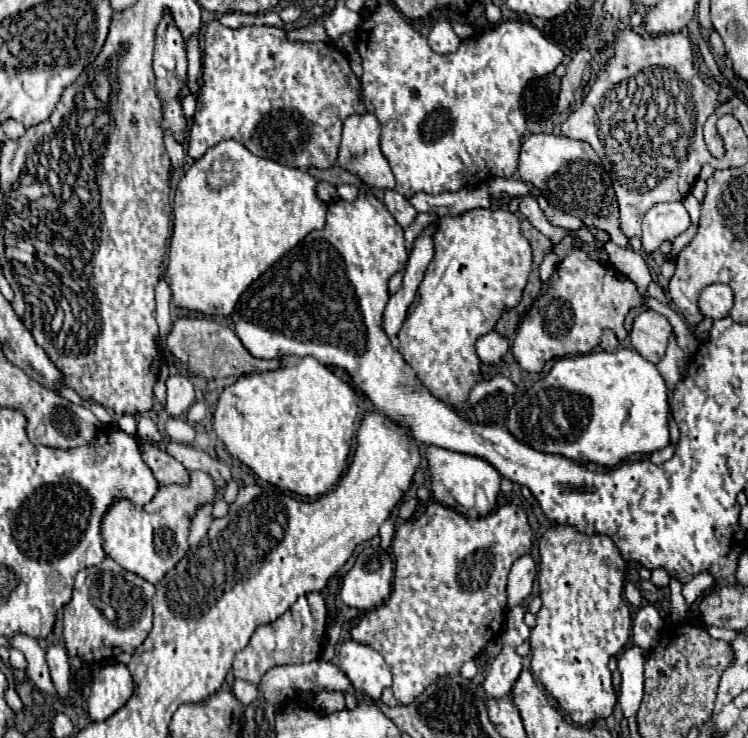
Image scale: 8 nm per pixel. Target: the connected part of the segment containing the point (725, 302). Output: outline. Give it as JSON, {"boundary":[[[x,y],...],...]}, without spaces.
{"boundary":[[[710,285],[700,293],[698,305],[704,317],[710,319],[724,319],[730,315],[732,309],[732,289],[728,285]]]}

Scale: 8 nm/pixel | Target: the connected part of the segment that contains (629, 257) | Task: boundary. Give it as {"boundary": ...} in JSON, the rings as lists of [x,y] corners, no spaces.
{"boundary":[[[606,243],[602,247],[606,249],[606,253],[610,257],[610,263],[618,271],[626,273],[626,277],[630,277],[638,291],[644,295],[644,291],[646,291],[648,283],[652,281],[652,277],[646,261],[642,259],[642,255],[638,255],[634,251],[628,251],[628,249],[622,249],[622,247],[614,245],[614,243]]]}

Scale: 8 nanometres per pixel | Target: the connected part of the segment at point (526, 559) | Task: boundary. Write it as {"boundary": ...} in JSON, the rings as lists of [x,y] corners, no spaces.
{"boundary":[[[530,555],[520,557],[512,565],[510,575],[508,575],[508,585],[506,585],[506,591],[508,591],[508,609],[520,605],[530,595],[534,577],[536,577],[536,563],[534,563],[534,559]]]}

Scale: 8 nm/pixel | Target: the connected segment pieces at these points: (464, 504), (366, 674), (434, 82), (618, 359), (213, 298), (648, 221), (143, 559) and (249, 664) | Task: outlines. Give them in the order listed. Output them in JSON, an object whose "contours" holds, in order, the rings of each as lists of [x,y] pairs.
{"contours":[[[[432,445],[426,449],[426,459],[432,475],[432,495],[438,503],[452,507],[454,511],[466,517],[484,517],[494,509],[502,477],[490,463],[472,455],[464,455]]],[[[348,639],[342,643],[338,657],[340,667],[344,669],[352,685],[366,697],[378,701],[382,697],[382,691],[392,685],[392,673],[388,665],[372,647]]],[[[388,1],[380,3],[378,9],[360,23],[360,27],[356,29],[356,47],[358,53],[362,57],[362,67],[364,67],[364,75],[362,75],[362,97],[364,97],[364,105],[370,113],[376,115],[380,127],[382,127],[382,153],[388,159],[392,173],[396,177],[396,191],[400,195],[404,195],[406,199],[412,197],[418,191],[430,193],[430,195],[438,195],[438,193],[452,193],[452,191],[460,191],[464,187],[476,187],[482,185],[484,181],[492,179],[492,177],[512,177],[516,171],[516,163],[518,163],[518,153],[520,153],[520,143],[522,137],[526,133],[526,119],[520,111],[520,91],[526,87],[526,83],[534,77],[544,77],[548,73],[552,73],[556,69],[556,65],[562,63],[564,53],[560,51],[560,47],[556,47],[552,41],[548,41],[536,27],[532,27],[530,23],[520,23],[520,21],[504,21],[500,25],[496,25],[492,31],[486,31],[480,37],[472,37],[460,43],[458,51],[448,53],[448,55],[438,55],[430,49],[426,37],[422,37],[418,31],[414,31],[414,27],[402,17],[402,13],[390,5]]],[[[616,349],[614,353],[592,351],[558,359],[550,373],[536,381],[510,409],[506,429],[536,451],[562,455],[576,463],[614,467],[632,453],[652,453],[670,443],[668,409],[666,383],[654,363],[634,349]]],[[[220,141],[196,159],[180,179],[174,197],[174,229],[168,267],[164,271],[178,309],[228,317],[240,295],[282,255],[310,231],[326,225],[326,203],[316,195],[316,181],[308,171],[292,169],[252,155],[238,141]]],[[[658,203],[644,217],[642,247],[654,253],[666,239],[676,239],[690,225],[690,215],[682,203]]],[[[192,471],[190,487],[158,487],[156,497],[144,507],[136,507],[130,499],[120,499],[120,503],[112,503],[112,507],[108,507],[108,511],[104,513],[104,523],[100,525],[104,553],[126,571],[132,571],[154,585],[160,583],[160,579],[186,555],[188,531],[196,511],[206,503],[212,503],[216,495],[218,489],[214,479],[204,471]]],[[[320,593],[300,595],[288,613],[284,613],[274,623],[262,625],[254,631],[246,649],[242,649],[234,659],[234,665],[232,665],[234,677],[258,685],[260,677],[276,665],[310,663],[312,659],[320,657],[322,641],[324,641],[324,627],[326,627],[326,605],[324,605],[322,595]]]]}

